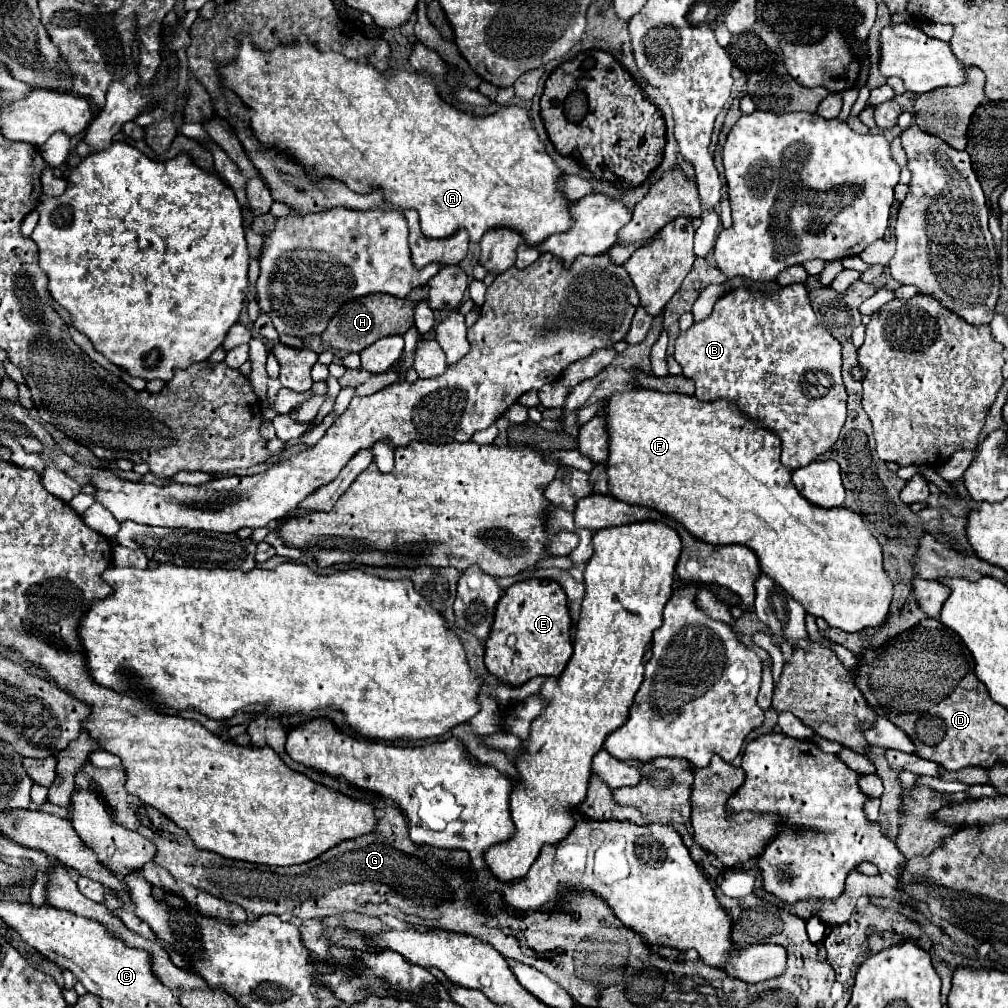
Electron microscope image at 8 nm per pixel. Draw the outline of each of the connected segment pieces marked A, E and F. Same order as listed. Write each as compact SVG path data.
M246 35L240 37L240 43L242 43L242 47L240 47L240 53L238 53L238 61L232 63L232 65L226 65L226 69L222 69L224 83L230 89L234 89L248 107L252 107L252 127L254 127L256 137L260 139L260 143L268 145L268 147L278 145L280 151L286 151L286 153L294 155L300 163L304 163L306 167L312 169L312 173L310 173L312 179L330 175L334 179L344 181L356 193L366 193L372 187L382 187L386 199L392 205L402 207L402 209L412 207L412 209L416 209L420 213L420 225L422 225L422 233L426 237L450 237L460 227L464 227L470 233L470 241L480 241L486 229L504 225L504 227L512 227L512 229L520 231L528 245L538 245L546 237L550 237L554 233L562 233L572 225L570 215L568 215L568 201L558 191L558 179L562 177L562 171L554 165L552 157L546 155L544 145L538 139L538 133L534 131L534 127L530 123L530 117L522 107L508 105L508 107L502 107L502 111L498 111L498 113L494 113L490 117L470 117L470 115L460 113L458 109L450 107L448 103L444 103L438 97L436 85L428 75L412 73L410 69L404 69L404 67L398 69L398 73L390 73L388 77L384 77L376 69L372 69L370 65L348 61L346 57L342 57L338 53L320 53L308 41L296 41L296 43L290 43L288 47L282 47L282 49L278 47L272 55L264 55L264 53L256 51Z
M526 579L508 587L498 605L490 637L486 639L484 663L500 683L520 687L532 677L558 677L572 655L568 601L558 583Z
M644 387L626 393L616 391L600 401L600 409L608 433L608 459L604 465L610 495L630 505L656 509L708 545L746 545L758 555L768 577L774 577L786 593L798 599L806 613L822 617L830 627L854 633L884 623L892 601L892 583L884 573L878 541L858 513L844 507L816 507L798 493L790 481L792 469L780 463L780 439L772 431L742 417L730 401L702 403L696 397L658 393Z

